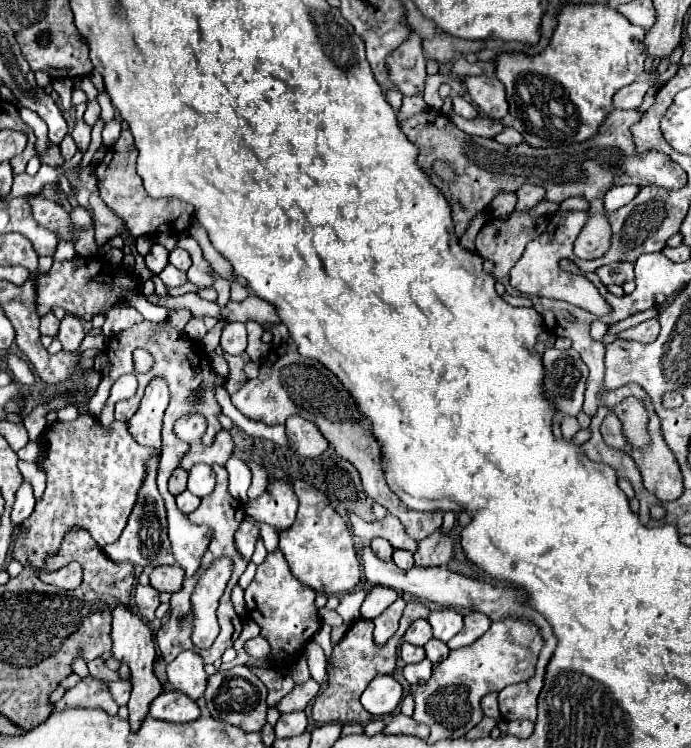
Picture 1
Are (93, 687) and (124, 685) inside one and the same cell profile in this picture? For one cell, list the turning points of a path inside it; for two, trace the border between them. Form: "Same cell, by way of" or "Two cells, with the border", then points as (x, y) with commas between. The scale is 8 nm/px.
Two cells, with the border (108, 682), (108, 686), (110, 687), (112, 696), (114, 697), (114, 700), (116, 701), (116, 704), (118, 704), (119, 707)

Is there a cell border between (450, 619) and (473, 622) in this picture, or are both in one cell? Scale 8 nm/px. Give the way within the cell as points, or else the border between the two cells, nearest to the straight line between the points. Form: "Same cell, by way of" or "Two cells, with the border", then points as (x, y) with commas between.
Two cells, with the border (447, 643), (456, 634), (458, 634), (460, 630), (463, 630), (464, 612)

